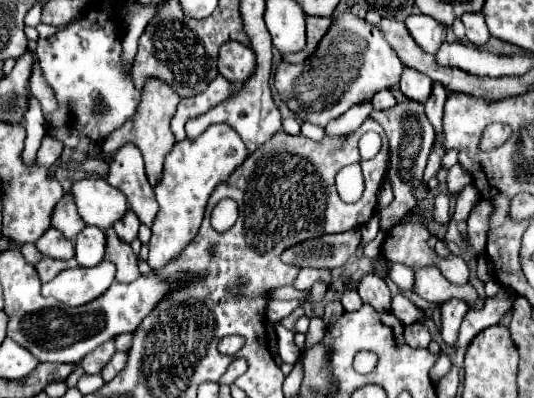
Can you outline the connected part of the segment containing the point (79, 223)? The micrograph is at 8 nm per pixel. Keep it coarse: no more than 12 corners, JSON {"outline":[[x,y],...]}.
{"outline":[[71,194],[53,210],[51,226],[73,240],[83,230]]}

